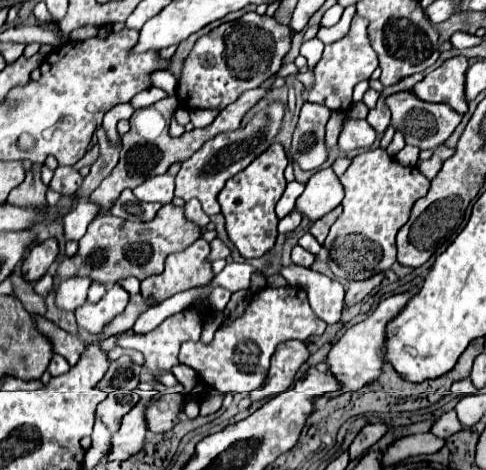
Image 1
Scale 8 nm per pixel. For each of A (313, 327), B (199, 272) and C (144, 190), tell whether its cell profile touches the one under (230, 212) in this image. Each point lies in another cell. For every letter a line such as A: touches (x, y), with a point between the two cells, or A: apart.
A: apart
B: apart
C: apart

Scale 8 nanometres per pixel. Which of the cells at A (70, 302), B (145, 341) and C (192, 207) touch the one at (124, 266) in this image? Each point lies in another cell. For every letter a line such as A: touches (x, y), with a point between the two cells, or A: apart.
A: touches (78, 277)
B: apart
C: touches (189, 219)

